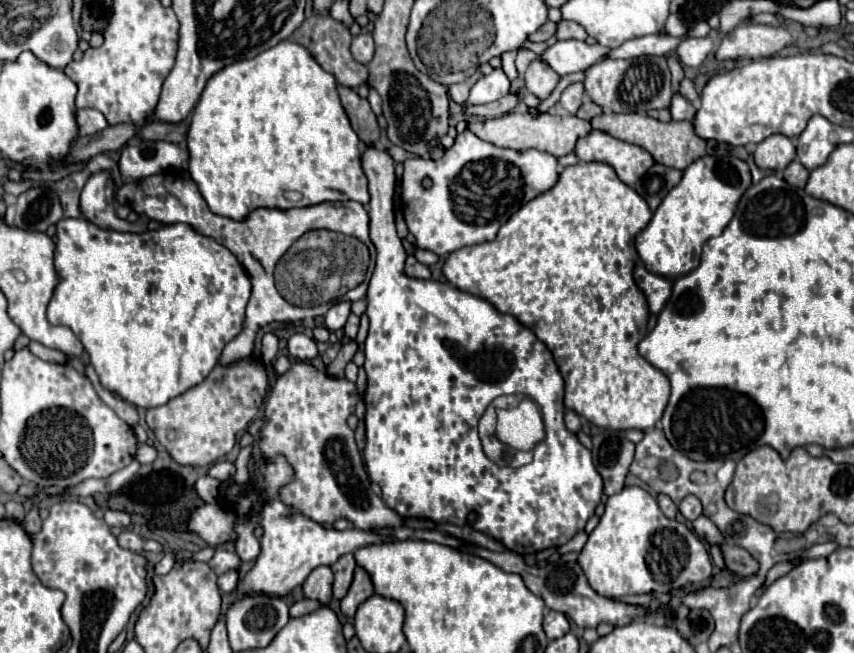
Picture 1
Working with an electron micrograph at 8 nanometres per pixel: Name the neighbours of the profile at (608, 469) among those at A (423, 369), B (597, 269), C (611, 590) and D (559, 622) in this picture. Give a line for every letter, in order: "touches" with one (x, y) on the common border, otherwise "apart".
A: touches (597, 471)
B: touches (610, 429)
C: touches (617, 492)
D: apart

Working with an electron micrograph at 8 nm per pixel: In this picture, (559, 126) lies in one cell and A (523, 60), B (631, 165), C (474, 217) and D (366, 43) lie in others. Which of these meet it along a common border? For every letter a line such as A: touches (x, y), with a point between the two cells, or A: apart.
A: apart
B: touches (579, 138)
C: touches (509, 148)
D: apart

